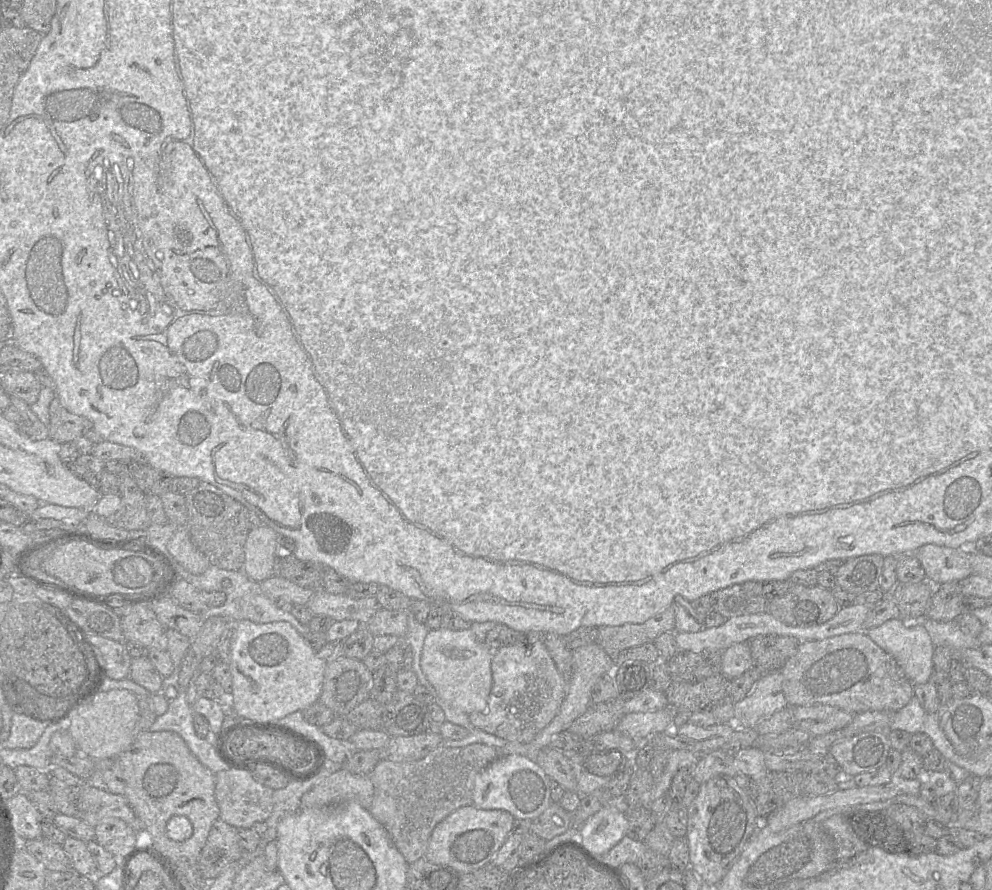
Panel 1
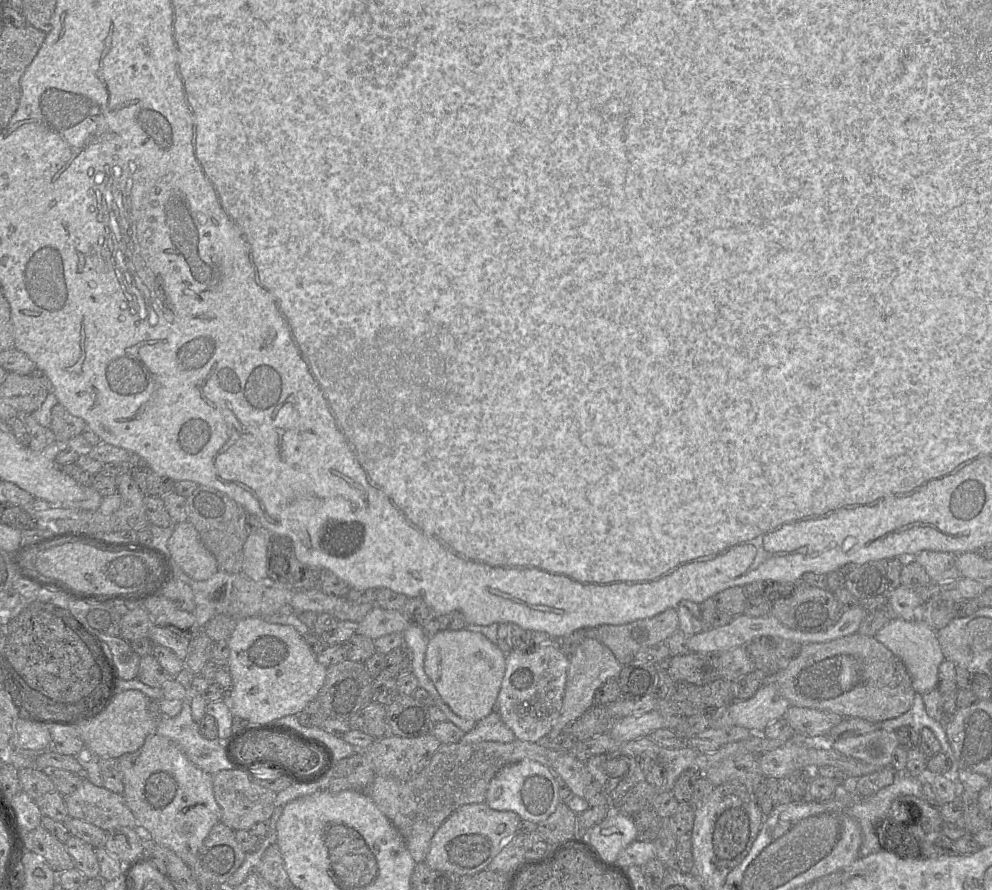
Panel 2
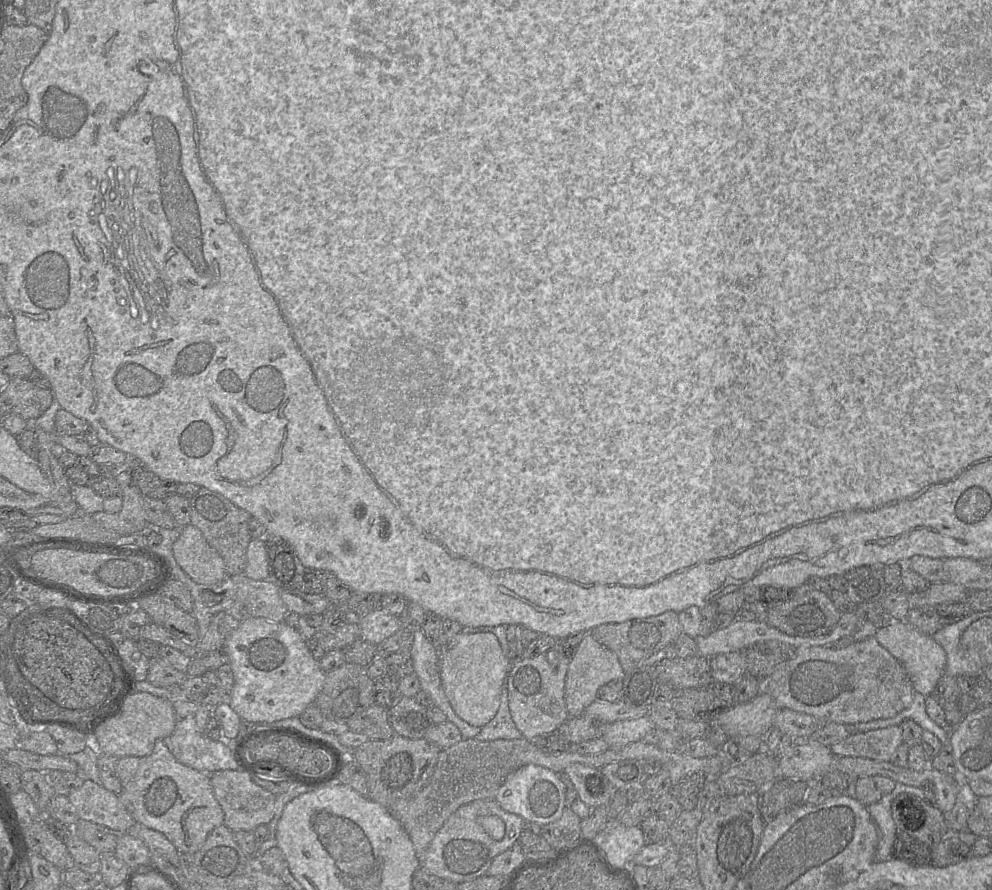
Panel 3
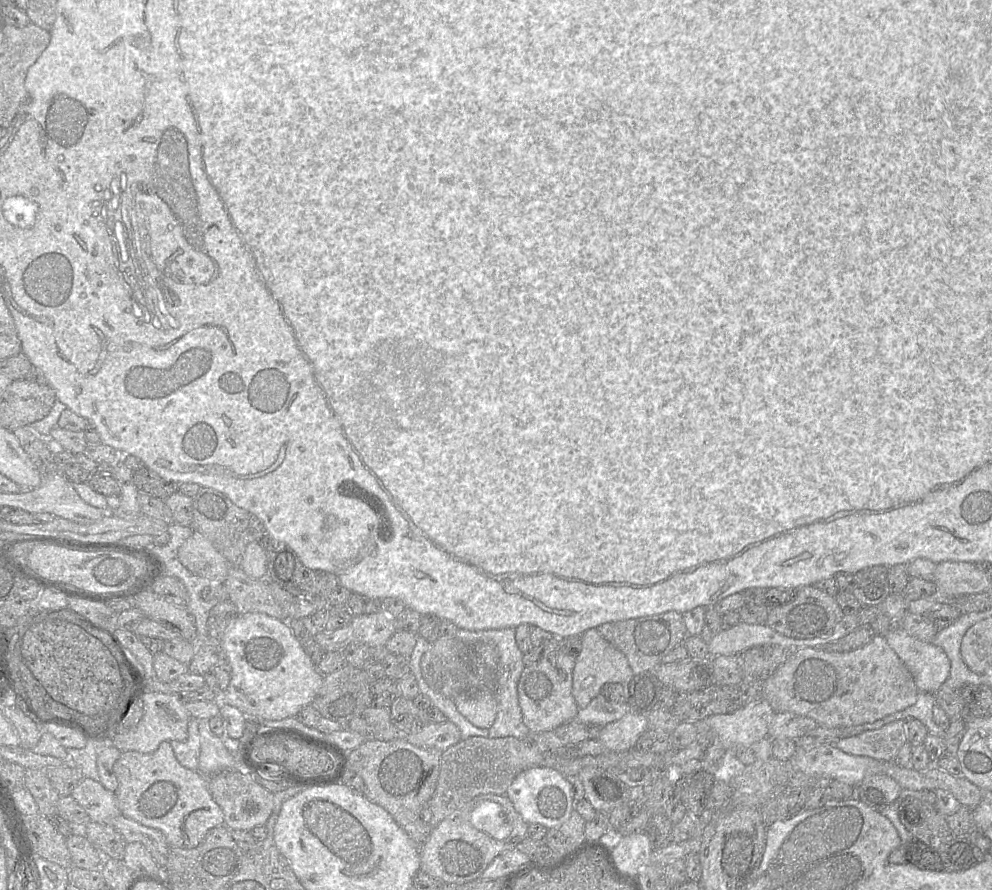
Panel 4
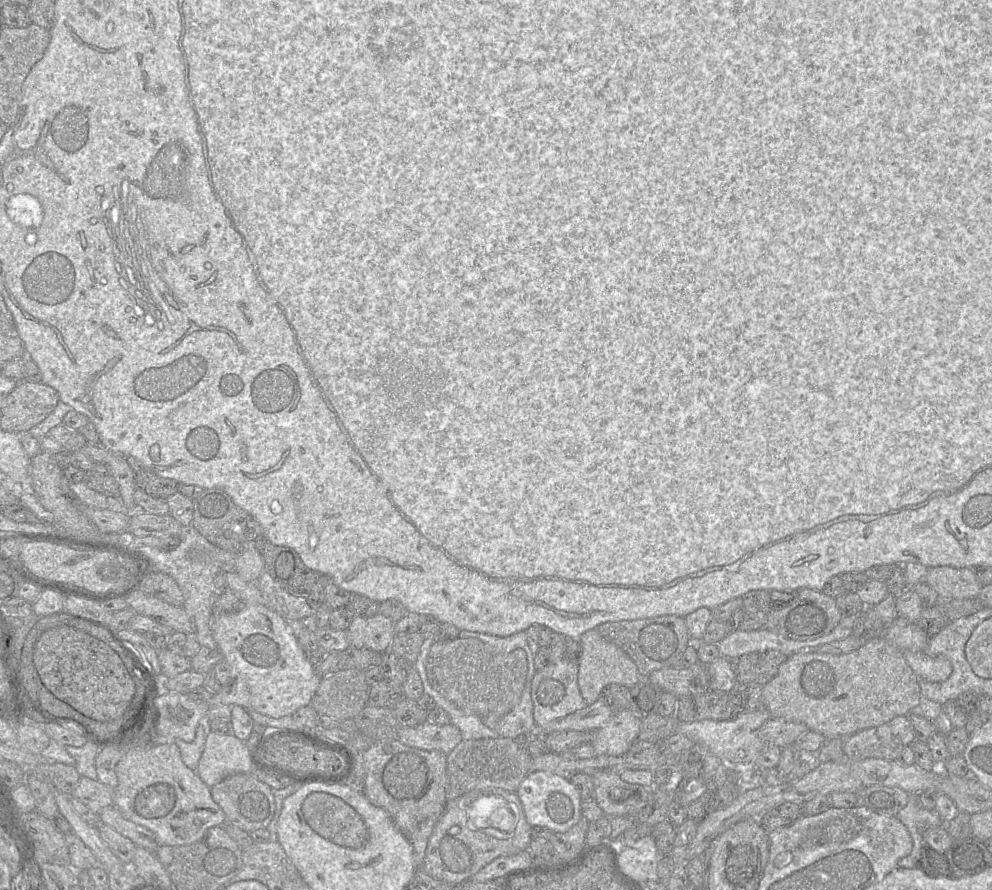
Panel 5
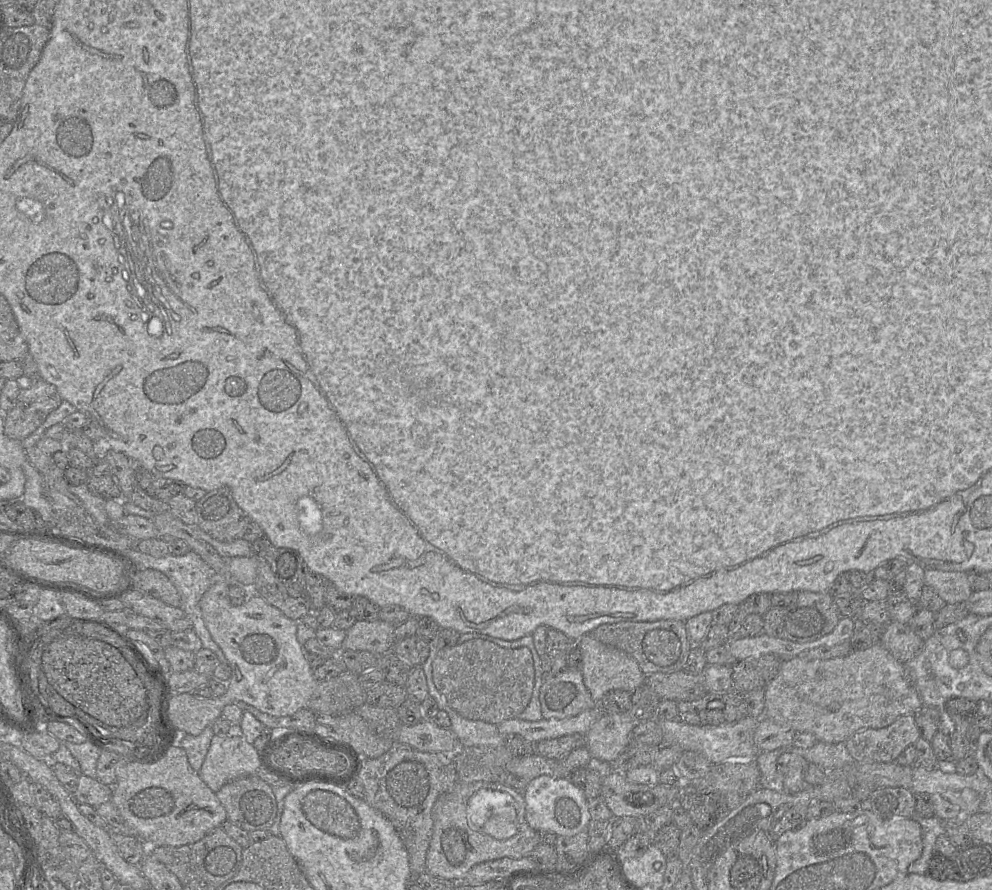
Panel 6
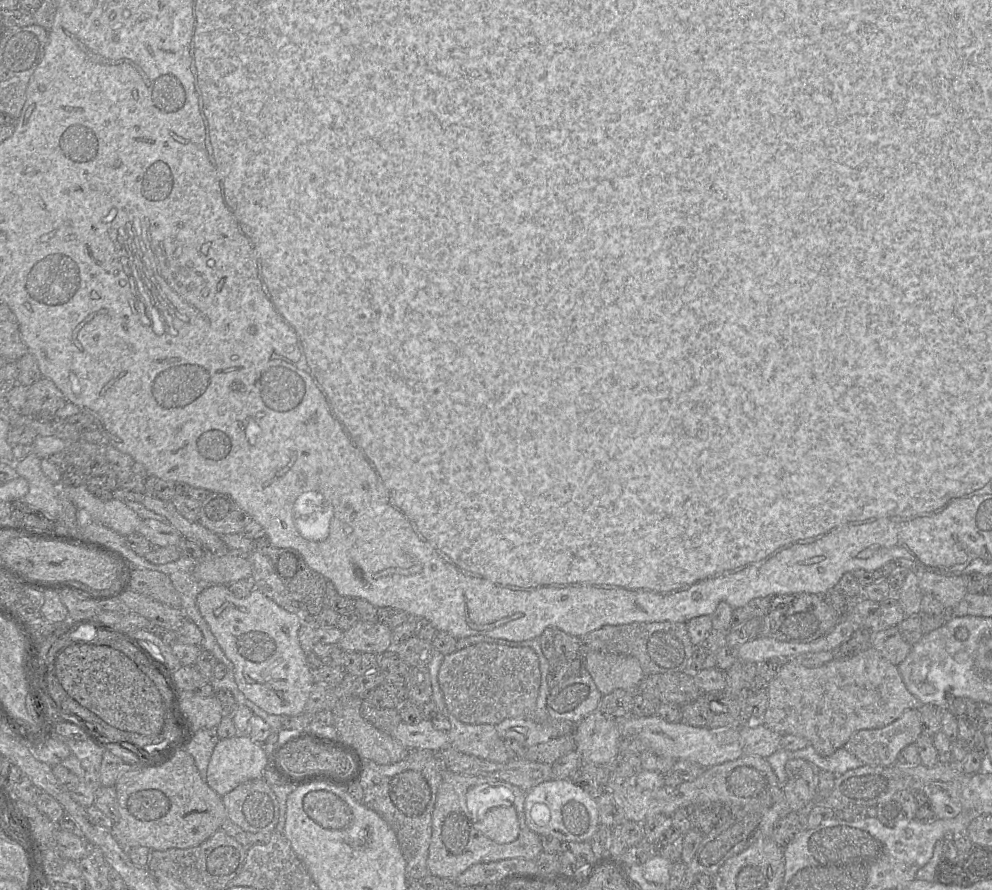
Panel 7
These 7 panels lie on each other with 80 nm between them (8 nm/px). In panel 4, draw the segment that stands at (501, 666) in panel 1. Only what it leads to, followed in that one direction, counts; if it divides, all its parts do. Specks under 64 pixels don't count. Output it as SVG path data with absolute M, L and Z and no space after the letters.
M558 650L538 662L524 666L517 685L523 723L530 733L554 731L573 720L579 710L572 695L572 673L575 658Z

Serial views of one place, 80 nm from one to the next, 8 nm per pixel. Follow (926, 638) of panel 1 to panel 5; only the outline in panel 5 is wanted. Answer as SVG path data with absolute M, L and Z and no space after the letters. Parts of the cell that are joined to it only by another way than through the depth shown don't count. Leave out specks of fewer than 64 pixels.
M903 651L903 656L919 680L943 682L952 673L952 664L944 657L932 657L925 651Z

